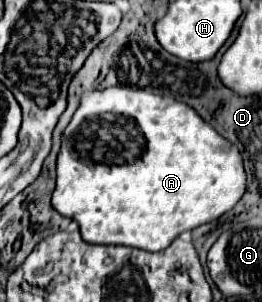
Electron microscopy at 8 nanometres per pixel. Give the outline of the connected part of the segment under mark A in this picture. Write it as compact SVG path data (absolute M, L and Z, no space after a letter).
M116 86L100 92L88 92L80 100L78 110L74 112L70 124L66 126L62 134L62 148L58 154L58 164L56 164L56 188L52 194L52 206L62 214L80 224L82 238L90 244L122 244L122 246L132 246L132 248L142 248L148 252L162 252L166 250L174 238L178 238L184 230L194 230L196 226L208 224L222 214L230 212L246 192L246 172L244 172L244 160L242 160L242 150L238 150L230 140L220 136L210 124L206 124L194 108L190 108L184 102L178 102L168 96L154 94L152 90L144 90L134 86Z

